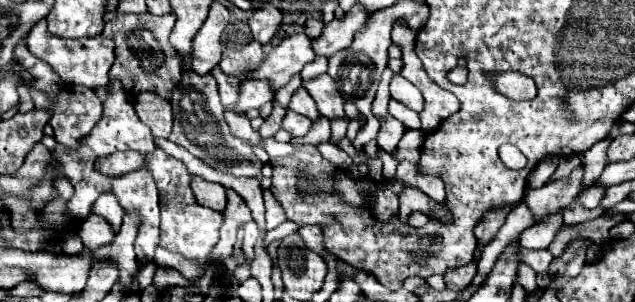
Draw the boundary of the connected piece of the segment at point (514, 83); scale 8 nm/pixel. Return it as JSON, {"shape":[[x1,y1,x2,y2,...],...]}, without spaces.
{"shape":[[508,70,508,72,498,72,492,78,496,84,496,92,512,98,512,100,532,100,536,96,536,84,532,82,530,76,524,76,522,72]]}

